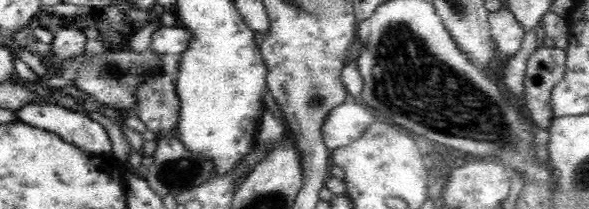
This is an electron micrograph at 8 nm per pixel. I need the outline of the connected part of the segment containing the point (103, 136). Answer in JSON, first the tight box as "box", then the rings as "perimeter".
{"box":[16,96,113,157],"perimeter":[[[40,96],[35,101],[23,105],[21,109],[16,111],[19,120],[23,123],[51,131],[59,135],[66,143],[71,143],[88,154],[111,157],[113,143],[111,143],[109,133],[103,125],[97,121],[93,121],[93,119],[90,119],[87,115],[79,111],[71,111],[71,109],[59,106],[57,103],[48,103],[49,97]]]}

